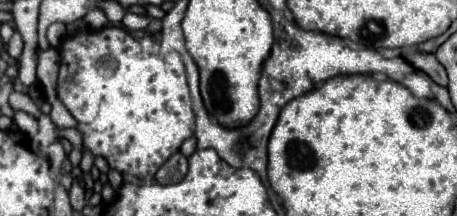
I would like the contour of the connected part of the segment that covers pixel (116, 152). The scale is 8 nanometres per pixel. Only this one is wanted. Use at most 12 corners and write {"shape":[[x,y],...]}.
{"shape":[[62,40],[82,150],[154,178],[196,120],[180,54]]}

